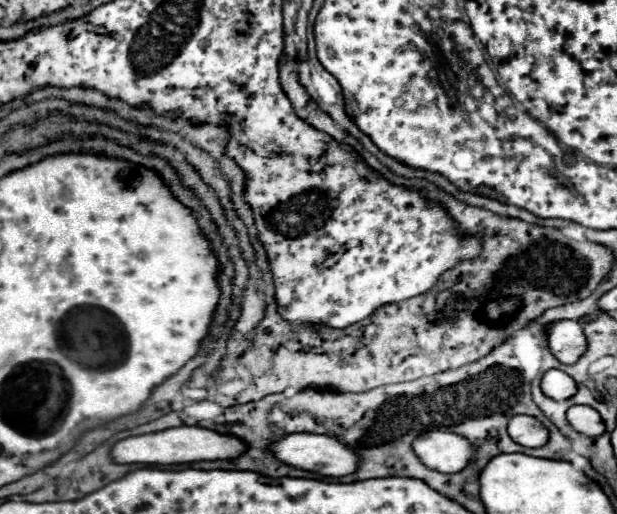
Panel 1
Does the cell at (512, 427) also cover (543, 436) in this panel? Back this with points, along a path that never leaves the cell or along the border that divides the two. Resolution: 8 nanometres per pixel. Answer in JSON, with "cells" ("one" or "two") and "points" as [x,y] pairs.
{"cells":"one","points":[[527,433]]}

